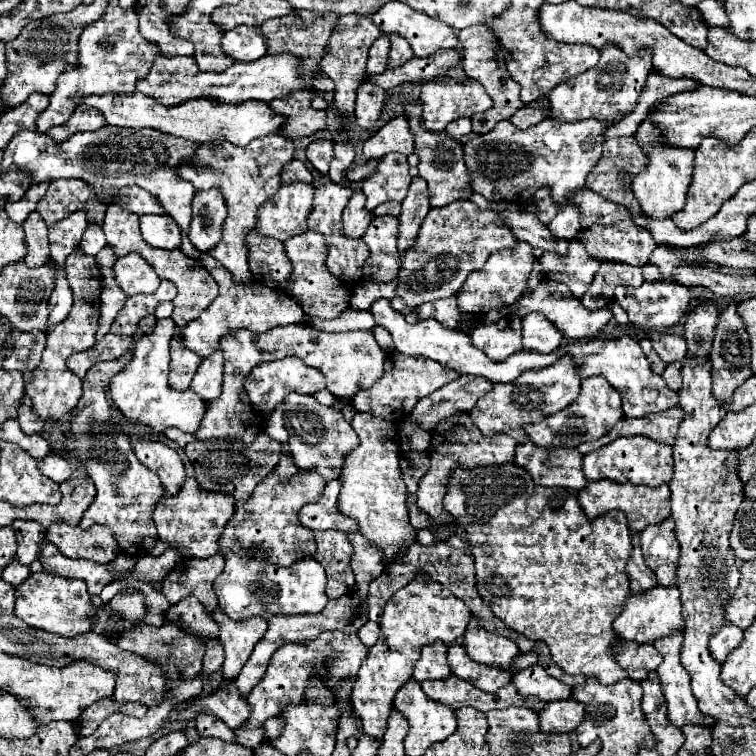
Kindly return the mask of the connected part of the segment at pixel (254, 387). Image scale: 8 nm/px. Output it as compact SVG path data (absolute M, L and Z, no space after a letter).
M284 358L284 360L276 360L276 362L262 362L258 364L250 376L244 382L244 388L252 400L252 404L258 410L264 412L272 412L290 392L298 392L298 394L314 394L318 390L326 388L326 378L322 378L320 370L314 370L310 366L306 366L300 358Z

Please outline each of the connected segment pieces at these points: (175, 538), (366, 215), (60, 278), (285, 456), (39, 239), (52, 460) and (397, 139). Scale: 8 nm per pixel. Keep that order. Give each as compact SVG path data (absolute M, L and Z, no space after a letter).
M186 478L182 490L174 496L162 496L158 506L154 506L154 524L158 528L158 538L170 546L186 550L190 556L208 558L218 552L218 536L222 534L226 522L234 514L234 498L222 492L208 492L194 478Z
M356 190L348 206L344 208L344 216L342 216L346 238L360 238L366 232L370 220L372 220L372 214L364 208L364 194Z
M50 260L46 262L46 266L52 268L52 272L56 276L54 278L56 286L54 286L50 302L48 302L50 304L50 318L48 318L48 326L46 326L46 330L48 330L48 328L52 328L54 324L62 322L68 316L70 306L72 306L72 290L70 290L70 286L66 282L66 274L64 274L62 266L58 266L58 264L50 262Z
M284 450L284 452L282 452L282 458L280 458L280 462L278 462L278 466L274 468L274 474L278 476L280 482L288 482L292 476L296 476L296 474L300 474L300 472L306 472L306 470L300 470L298 466L294 466L294 462L292 462L290 458L292 458L290 452Z
M32 212L24 220L22 228L26 232L26 248L28 248L28 254L24 258L26 266L28 268L42 266L48 260L48 254L50 254L50 248L48 248L48 226L46 226L46 222L42 222L42 218L36 212Z
M48 454L48 456L40 458L40 460L38 460L38 468L40 468L42 474L46 474L50 480L54 480L54 482L58 482L58 484L62 484L64 480L68 480L70 474L72 474L70 462L64 460L64 458L58 456L58 454Z
M405 116L392 118L364 142L366 158L378 158L388 152L402 152L408 156L412 150L414 150L414 138L408 130L408 121Z

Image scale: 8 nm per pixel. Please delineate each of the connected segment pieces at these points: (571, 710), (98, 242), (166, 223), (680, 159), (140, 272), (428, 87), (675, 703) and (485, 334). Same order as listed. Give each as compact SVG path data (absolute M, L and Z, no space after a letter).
M572 698L558 700L558 702L548 702L538 712L538 718L540 718L540 730L544 734L570 732L582 722L584 706L582 706L582 702L576 702Z
M88 224L86 232L84 232L84 236L82 236L82 242L80 242L82 250L84 250L86 254L90 254L90 256L96 256L96 254L102 250L104 244L106 244L106 238L104 238L102 226L100 226L100 224Z
M144 214L140 216L140 232L146 244L172 250L180 244L180 226L166 214Z
M650 110L648 116L638 124L638 130L634 134L640 150L646 154L646 166L640 174L632 180L632 192L642 208L642 212L650 218L668 218L674 212L684 208L686 192L690 186L692 170L694 170L694 150L678 150L676 146L666 146L658 134L658 126L650 122Z
M138 254L118 258L114 264L114 274L118 286L126 292L126 296L140 292L152 294L160 284L158 274L154 274L154 270L150 270L150 264L144 258L138 258Z
M466 78L466 82L424 82L420 88L420 102L424 108L422 120L426 130L430 132L442 132L448 122L458 120L462 116L472 118L478 112L486 112L492 106L492 100L488 98L484 86L480 82L474 82L472 78Z
M672 634L654 642L656 650L664 656L662 664L656 668L660 676L660 686L668 706L668 720L682 728L684 724L700 724L706 728L714 726L714 718L704 716L698 710L697 701L691 690L691 679L686 674L686 668L680 662L682 634Z
M502 316L498 322L482 326L478 324L470 332L470 340L478 346L488 358L502 360L514 354L514 350L522 350L520 336L520 318L518 316Z

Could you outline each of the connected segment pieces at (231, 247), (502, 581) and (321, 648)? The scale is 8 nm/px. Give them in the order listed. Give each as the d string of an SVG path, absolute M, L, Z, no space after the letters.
M266 134L266 138L256 138L247 146L234 146L234 144L222 144L212 146L200 144L194 158L180 166L182 178L190 180L196 190L208 190L212 186L220 188L226 204L228 204L228 218L222 226L222 240L214 250L210 250L212 258L216 258L230 274L232 280L238 284L250 284L250 264L246 262L246 234L254 228L258 210L266 198L274 196L278 190L278 176L282 172L282 166L286 166L292 160L294 144L280 134Z
M514 462L474 470L460 466L450 474L444 508L464 526L470 548L460 536L438 540L430 528L418 530L418 542L446 542L468 554L472 550L476 588L508 628L546 642L566 674L584 674L602 684L628 678L610 650L612 622L630 598L626 562L632 540L626 514L612 510L590 520L574 492L538 486Z
M322 632L316 640L304 642L304 644L284 644L278 654L272 656L268 670L264 678L256 684L256 690L250 692L248 696L248 706L250 706L250 718L244 722L242 728L234 730L236 742L247 748L255 749L266 740L264 732L264 722L268 718L278 716L288 704L302 704L304 702L304 688L306 680L310 674L316 672L324 680L324 686L334 690L338 680L344 678L354 678L364 656L366 656L366 646L360 642L356 634L344 634L344 632Z

